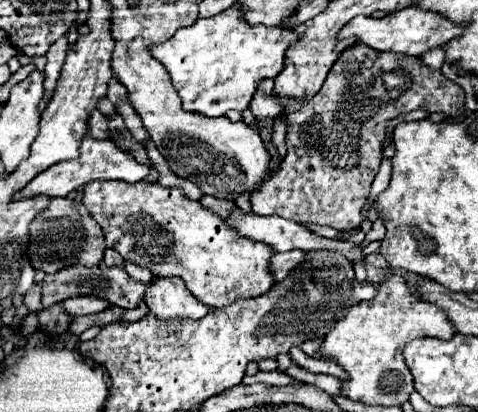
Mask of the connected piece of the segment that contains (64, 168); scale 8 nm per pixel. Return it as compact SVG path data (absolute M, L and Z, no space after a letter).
M89 134L83 138L83 144L79 148L79 158L75 160L65 160L59 164L49 166L45 172L35 176L19 194L17 198L27 198L27 196L37 196L37 194L47 194L47 196L67 196L71 190L77 190L85 186L87 182L93 180L125 180L129 184L143 180L149 174L151 166L139 164L129 152L121 150L115 142L111 140L95 140Z

